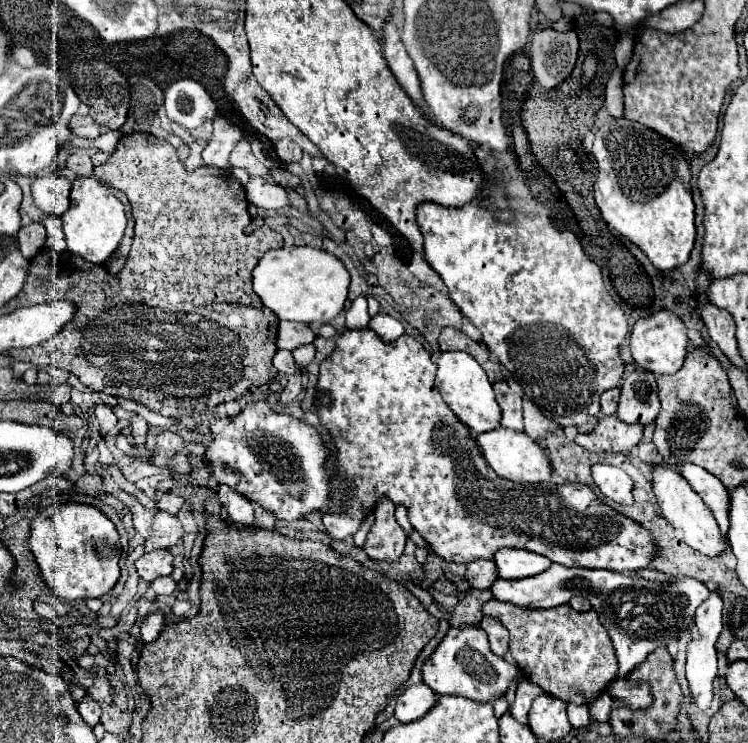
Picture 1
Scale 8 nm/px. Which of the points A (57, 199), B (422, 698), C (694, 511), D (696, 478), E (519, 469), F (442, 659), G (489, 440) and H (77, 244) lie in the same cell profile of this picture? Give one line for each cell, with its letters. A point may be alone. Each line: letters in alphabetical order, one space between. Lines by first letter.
A
B
C
D
E G
F
H

